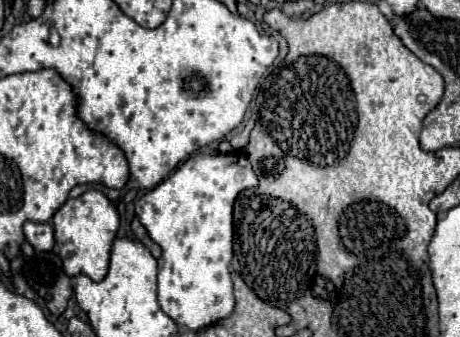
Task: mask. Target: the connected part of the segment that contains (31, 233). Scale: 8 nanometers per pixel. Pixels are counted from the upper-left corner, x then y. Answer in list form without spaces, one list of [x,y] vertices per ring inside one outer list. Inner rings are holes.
[[[26,221],[24,223],[24,235],[26,235],[26,241],[36,251],[50,251],[54,245],[54,229],[50,223]]]

